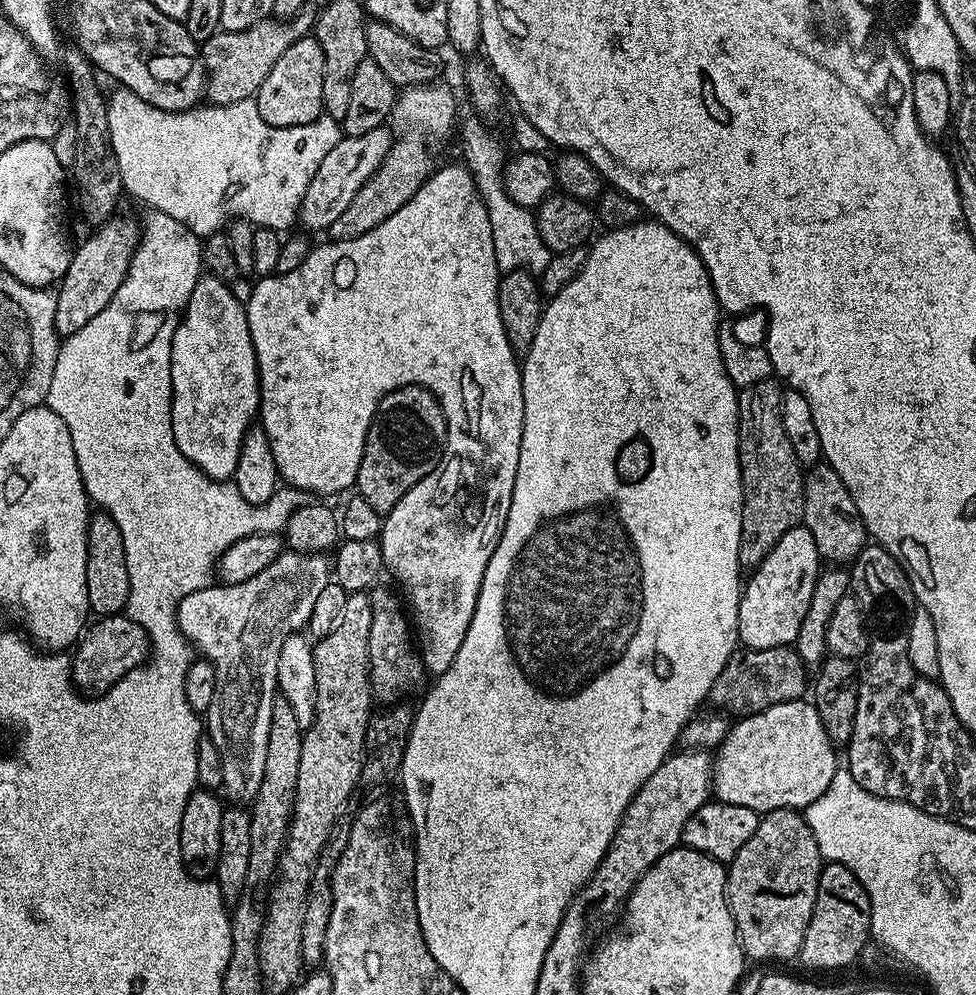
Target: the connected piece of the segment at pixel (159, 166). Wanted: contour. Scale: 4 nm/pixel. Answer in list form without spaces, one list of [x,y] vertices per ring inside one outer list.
[[[117,87],[115,91],[116,93],[113,96],[109,95],[107,97],[107,106],[110,142],[114,157],[117,158],[123,191],[128,196],[130,194],[134,199],[141,200],[144,204],[149,204],[147,206],[149,209],[161,212],[162,214],[170,214],[170,218],[178,218],[178,222],[182,222],[187,231],[201,238],[210,237],[214,233],[221,231],[233,218],[249,220],[257,228],[272,228],[278,233],[287,233],[289,231],[287,228],[292,223],[294,225],[297,223],[302,194],[306,194],[306,186],[310,186],[310,178],[314,178],[318,166],[322,166],[322,158],[326,158],[326,154],[330,154],[330,150],[334,150],[334,146],[338,146],[338,142],[342,138],[341,125],[337,120],[330,118],[326,114],[320,115],[314,122],[310,122],[306,126],[290,126],[289,128],[270,126],[262,118],[262,114],[258,114],[258,106],[255,99],[230,102],[229,104],[209,103],[207,105],[208,108],[197,106],[195,108],[188,108],[184,112],[167,112],[166,110],[158,110],[154,106],[142,102],[142,98],[138,98],[138,94],[134,94],[128,88]]]

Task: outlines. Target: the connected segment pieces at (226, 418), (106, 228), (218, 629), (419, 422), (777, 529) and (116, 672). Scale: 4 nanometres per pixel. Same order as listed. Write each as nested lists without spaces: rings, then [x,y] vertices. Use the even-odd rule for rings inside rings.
[[[170,372],[170,431],[176,439],[178,451],[197,470],[207,472],[212,480],[231,481],[238,470],[240,441],[246,438],[249,427],[250,418],[244,412],[184,412],[184,424],[176,424],[176,372]]]
[[[113,215],[111,219],[99,225],[93,231],[96,233],[82,241],[80,248],[78,244],[78,247],[73,251],[70,266],[60,280],[58,291],[56,292],[54,322],[56,323],[56,333],[62,338],[78,334],[78,330],[82,330],[82,326],[86,326],[86,322],[90,322],[90,318],[94,318],[94,314],[102,314],[102,310],[106,310],[110,298],[114,298],[114,294],[118,294],[118,290],[130,270],[130,262],[134,258],[136,247],[140,244],[142,228],[134,217],[120,215]]]
[[[285,550],[262,574],[237,584],[213,583],[194,594],[186,594],[176,607],[176,621],[182,634],[216,671],[214,698],[210,698],[206,713],[206,736],[221,755],[222,792],[232,799],[229,801],[251,802],[258,794],[258,786],[262,786],[266,741],[270,739],[270,710],[278,695],[278,654],[288,636],[307,629],[314,602],[328,583],[327,555]]]
[[[395,388],[381,398],[374,422],[368,425],[366,446],[360,453],[355,491],[374,510],[392,512],[411,488],[419,489],[441,467],[448,447],[448,418],[426,388]]]
[[[769,378],[754,382],[754,386],[739,389],[740,401],[740,473],[744,505],[742,506],[742,534],[738,542],[741,569],[754,570],[778,546],[778,538],[786,530],[797,527],[804,519],[804,477],[800,460],[794,454],[790,438],[782,426],[780,402],[782,384]]]
[[[127,614],[101,616],[95,622],[96,625],[93,623],[81,635],[70,656],[72,683],[84,694],[108,692],[126,673],[140,667],[150,655],[148,632],[142,626],[138,626],[133,617]]]

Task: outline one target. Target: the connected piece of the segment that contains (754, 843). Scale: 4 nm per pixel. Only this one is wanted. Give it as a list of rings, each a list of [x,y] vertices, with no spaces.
[[[783,808],[765,812],[754,830],[750,842],[738,850],[738,854],[726,868],[726,891],[728,908],[736,923],[736,935],[740,938],[740,947],[749,961],[752,960],[788,960],[799,957],[800,947],[806,934],[806,926],[812,917],[816,891],[820,881],[822,857],[814,834],[797,809]]]

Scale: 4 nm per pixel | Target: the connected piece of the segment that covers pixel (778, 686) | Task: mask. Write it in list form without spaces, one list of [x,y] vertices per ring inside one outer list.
[[[741,647],[726,662],[722,674],[712,687],[711,703],[725,713],[751,714],[761,712],[770,706],[778,706],[782,702],[799,700],[805,695],[810,684],[809,669],[802,662],[800,653],[795,647],[787,648],[746,648]]]

